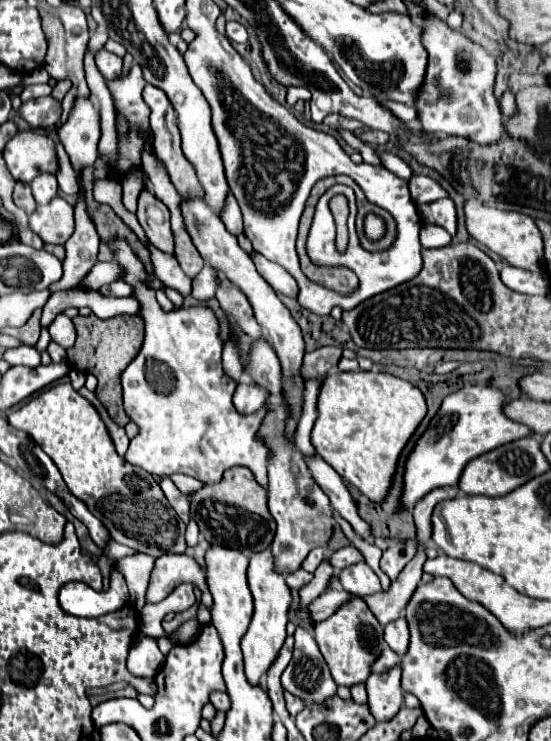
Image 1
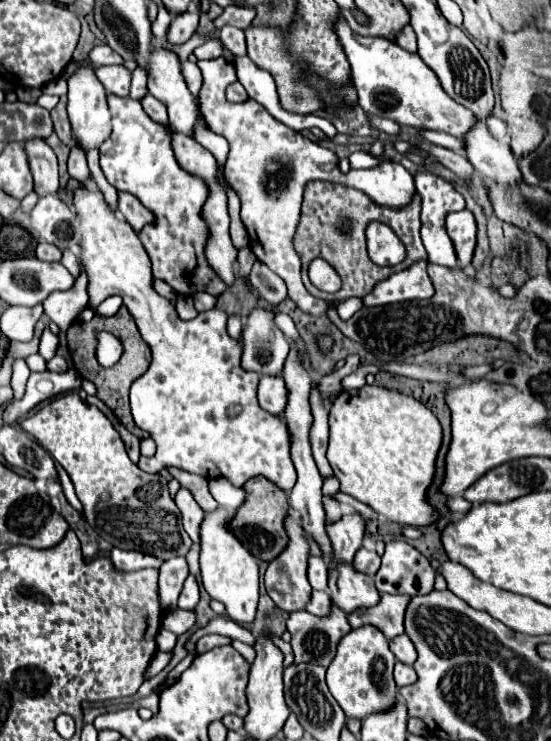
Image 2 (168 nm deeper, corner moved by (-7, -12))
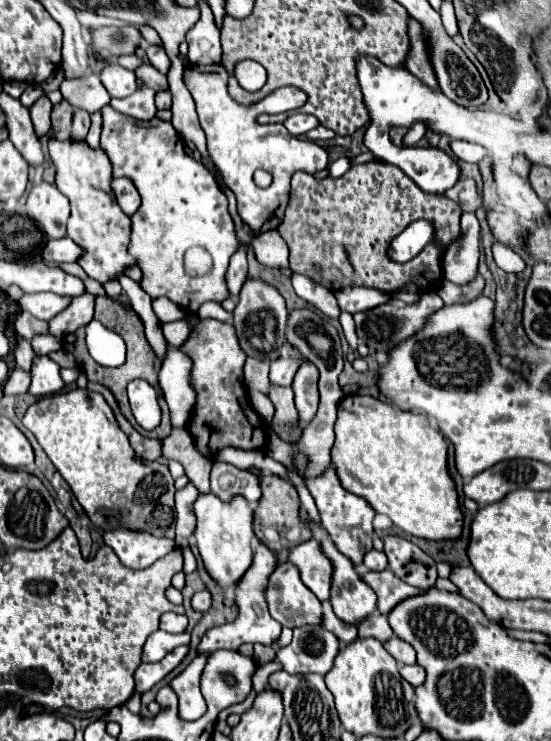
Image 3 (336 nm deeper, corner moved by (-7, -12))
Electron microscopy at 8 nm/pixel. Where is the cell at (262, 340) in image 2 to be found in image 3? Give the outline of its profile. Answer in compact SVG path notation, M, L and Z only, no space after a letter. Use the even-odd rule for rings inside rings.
M249 278L245 280L239 292L239 298L241 300L233 312L239 346L251 358L257 358L263 362L277 360L281 356L281 346L285 344L285 328L287 328L287 308L285 308L283 296L271 284Z

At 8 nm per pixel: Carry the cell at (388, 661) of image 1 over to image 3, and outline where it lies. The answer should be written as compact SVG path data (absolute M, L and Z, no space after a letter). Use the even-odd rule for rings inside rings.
M419 664L399 666L399 672L401 672L401 676L403 676L411 686L419 686L419 684L423 684L423 680L425 680L425 672L423 672L423 668L421 668Z

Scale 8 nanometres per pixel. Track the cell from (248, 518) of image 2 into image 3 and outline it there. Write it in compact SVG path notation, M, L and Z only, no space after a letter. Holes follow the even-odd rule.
M267 474L261 478L261 492L263 492L263 496L253 514L253 532L261 544L265 544L273 552L281 552L285 548L291 548L291 540L293 540L293 548L295 548L313 536L311 530L307 528L307 524L303 524L299 520L299 496L297 496L297 490L293 484L285 482L279 476ZM293 532L297 532L297 538L293 536Z

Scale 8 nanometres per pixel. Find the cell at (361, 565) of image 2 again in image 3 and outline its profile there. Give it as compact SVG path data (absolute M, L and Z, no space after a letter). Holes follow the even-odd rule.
M369 550L365 554L365 560L363 560L363 566L365 570L371 570L371 572L381 572L387 568L387 556L383 552L377 552L377 550Z

